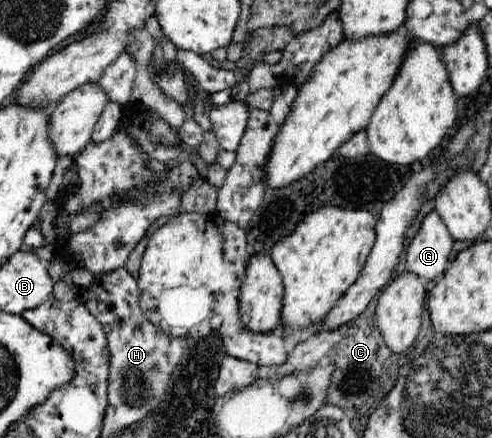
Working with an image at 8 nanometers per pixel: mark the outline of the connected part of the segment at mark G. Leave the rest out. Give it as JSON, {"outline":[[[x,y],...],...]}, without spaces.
{"outline":[[[438,212],[428,213],[406,251],[408,271],[418,278],[436,281],[452,264],[449,257],[454,242]]]}

